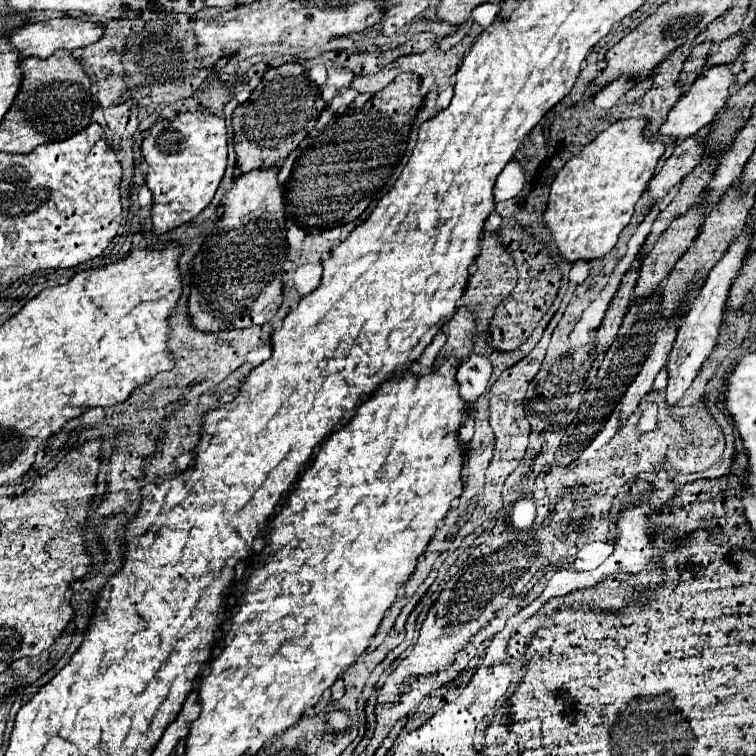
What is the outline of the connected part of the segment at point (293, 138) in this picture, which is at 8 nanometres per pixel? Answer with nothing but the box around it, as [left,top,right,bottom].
[232,63,326,173]

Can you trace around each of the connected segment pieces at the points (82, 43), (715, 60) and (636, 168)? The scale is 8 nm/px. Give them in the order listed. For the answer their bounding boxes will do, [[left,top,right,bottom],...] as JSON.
[[10,15,104,59],[708,35,746,67],[544,119,664,261]]

